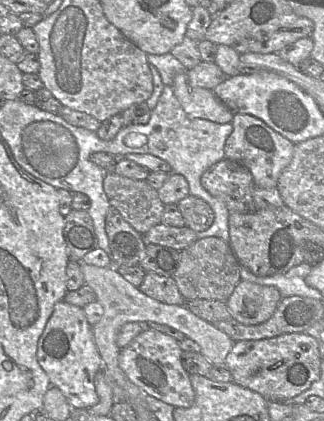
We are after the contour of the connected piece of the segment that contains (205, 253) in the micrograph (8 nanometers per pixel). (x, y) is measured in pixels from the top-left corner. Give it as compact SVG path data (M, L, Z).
M218 237L196 240L180 252L180 263L173 276L184 299L207 299L226 302L240 282L240 263L230 244Z

